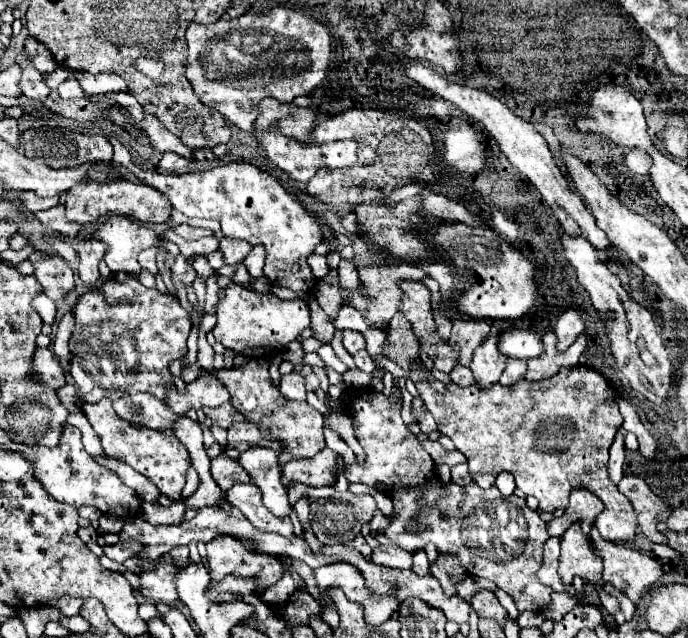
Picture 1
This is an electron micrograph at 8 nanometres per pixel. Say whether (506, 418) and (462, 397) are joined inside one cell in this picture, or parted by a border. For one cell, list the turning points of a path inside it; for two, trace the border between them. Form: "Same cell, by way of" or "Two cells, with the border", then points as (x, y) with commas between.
Same cell, by way of (479, 418)

